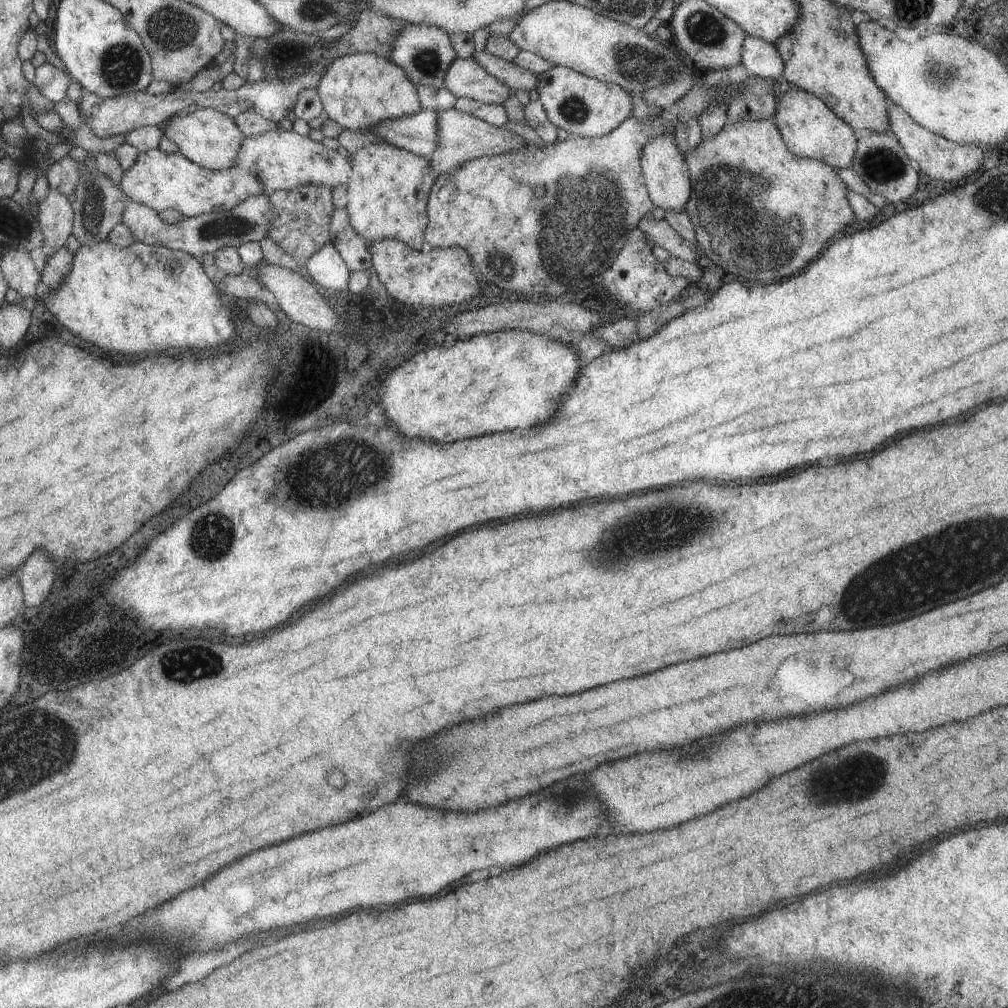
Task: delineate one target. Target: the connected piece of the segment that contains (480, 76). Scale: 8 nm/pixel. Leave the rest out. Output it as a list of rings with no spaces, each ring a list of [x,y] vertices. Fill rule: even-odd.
[[[457,58],[446,68],[444,88],[456,98],[468,97],[484,104],[502,104],[510,94],[515,94],[473,58]]]

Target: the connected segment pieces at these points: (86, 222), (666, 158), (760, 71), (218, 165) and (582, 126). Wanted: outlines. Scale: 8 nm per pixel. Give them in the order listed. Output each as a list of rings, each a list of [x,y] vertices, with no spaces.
[[[92,158],[84,160],[82,174],[78,178],[75,200],[72,202],[74,209],[73,234],[81,246],[94,246],[98,242],[106,241],[110,230],[123,220],[126,196],[120,185],[114,184],[108,176],[98,172],[98,166]]]
[[[670,130],[670,132],[662,132],[662,136],[650,138],[642,148],[640,162],[652,202],[665,211],[674,210],[674,212],[680,212],[680,210],[684,210],[684,206],[686,206],[686,202],[690,198],[692,184],[690,184],[690,173],[686,158],[680,152],[674,134],[676,134],[675,130]]]
[[[747,35],[742,44],[742,60],[751,75],[760,76],[772,82],[783,74],[784,63],[774,43],[756,36]]]
[[[198,108],[192,113],[177,113],[170,116],[161,127],[166,135],[190,162],[210,170],[222,170],[234,166],[234,160],[240,152],[245,136],[242,130],[234,124],[234,119],[212,108]]]
[[[556,65],[538,75],[538,86],[536,91],[539,94],[539,101],[543,104],[548,115],[548,120],[557,128],[565,130],[570,136],[598,137],[604,136],[619,127],[626,118],[632,115],[633,102],[630,93],[620,85],[614,83],[603,83],[602,81],[580,74],[570,67]]]

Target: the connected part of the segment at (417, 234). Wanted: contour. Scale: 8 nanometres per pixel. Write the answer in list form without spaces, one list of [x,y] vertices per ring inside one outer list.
[[[382,143],[360,148],[350,161],[352,178],[347,184],[346,209],[353,228],[369,245],[389,237],[417,251],[428,248],[424,231],[429,223],[427,204],[435,181],[432,164],[424,156]]]

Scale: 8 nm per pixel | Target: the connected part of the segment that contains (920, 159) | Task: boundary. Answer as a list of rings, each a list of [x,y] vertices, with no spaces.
[[[890,100],[888,108],[888,120],[890,120],[890,134],[897,137],[904,152],[918,163],[919,170],[932,176],[934,180],[942,182],[958,182],[960,178],[976,172],[984,162],[984,152],[974,144],[958,144],[948,140],[939,134],[930,132],[921,124],[918,124],[902,107]]]

